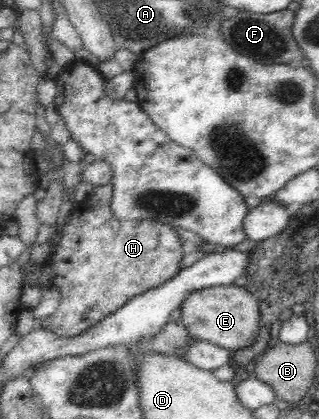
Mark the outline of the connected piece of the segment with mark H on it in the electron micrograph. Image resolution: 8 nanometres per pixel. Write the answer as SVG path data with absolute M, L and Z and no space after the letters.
M111 184L95 186L82 202L75 203L72 217L64 227L65 233L61 237L61 243L52 255L51 262L55 275L51 284L58 287L61 299L57 311L42 320L40 327L52 331L59 337L75 337L87 331L97 321L105 319L107 315L125 305L132 297L141 295L147 289L157 287L177 275L181 269L179 263L188 251L187 245L180 239L173 226L149 219L119 222L110 215L111 195L113 195Z

